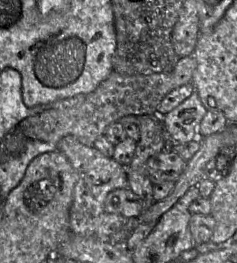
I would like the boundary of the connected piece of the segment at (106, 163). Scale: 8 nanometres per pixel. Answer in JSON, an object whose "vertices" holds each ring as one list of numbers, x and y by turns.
{"vertices":[[74,136,63,137,56,145,57,151,63,153,77,173,77,182,70,208,69,224,72,233,81,236,95,236,96,220,104,212,107,195,116,189,128,188,128,170,114,158,103,155,94,146,82,144]]}

